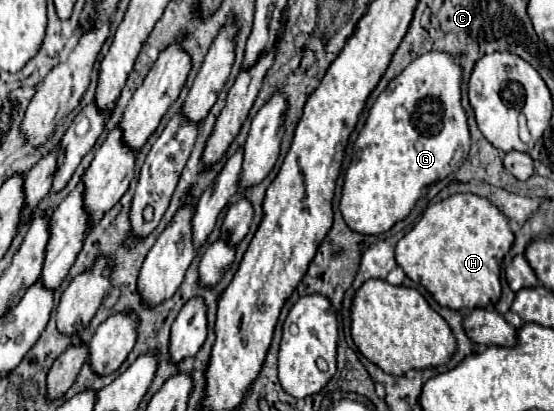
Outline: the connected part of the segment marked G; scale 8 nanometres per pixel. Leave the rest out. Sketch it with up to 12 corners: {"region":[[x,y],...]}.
{"region":[[429,51],[375,99],[341,213],[389,231],[471,145],[461,65]]}

